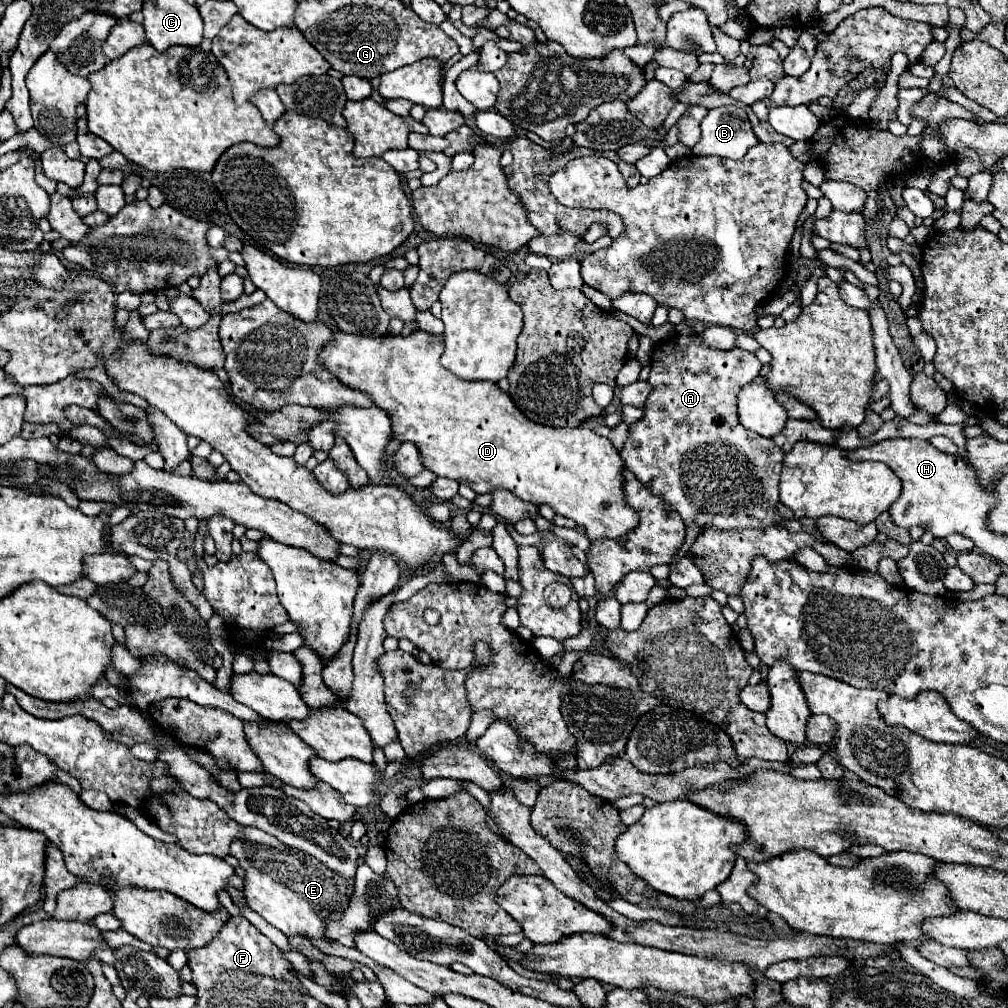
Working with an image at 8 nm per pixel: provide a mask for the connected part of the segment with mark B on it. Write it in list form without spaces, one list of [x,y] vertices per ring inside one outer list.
[[[721,106],[709,110],[701,122],[701,140],[693,146],[695,156],[725,156],[741,160],[759,140],[751,130],[747,112],[739,106]]]

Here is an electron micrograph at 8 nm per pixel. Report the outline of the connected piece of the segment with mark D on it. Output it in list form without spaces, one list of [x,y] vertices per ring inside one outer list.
[[[413,330],[409,336],[353,336],[333,332],[333,340],[325,344],[319,360],[321,366],[337,376],[345,386],[369,394],[371,402],[385,410],[391,418],[393,438],[413,442],[421,450],[421,460],[427,470],[455,482],[469,484],[477,494],[487,494],[493,488],[505,488],[517,498],[533,504],[549,504],[557,514],[585,526],[587,538],[617,538],[621,540],[637,526],[639,516],[623,502],[623,462],[613,444],[587,428],[549,428],[525,418],[511,402],[507,392],[501,392],[495,382],[467,382],[441,366],[445,342],[423,330]]]

